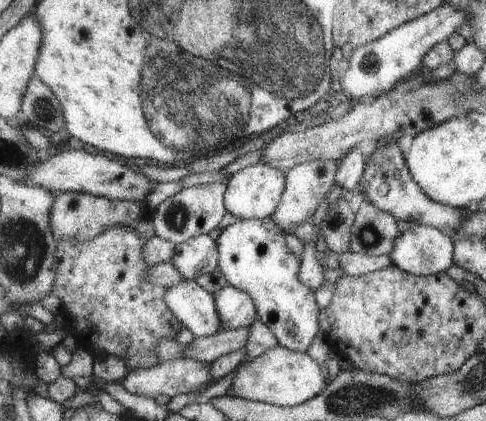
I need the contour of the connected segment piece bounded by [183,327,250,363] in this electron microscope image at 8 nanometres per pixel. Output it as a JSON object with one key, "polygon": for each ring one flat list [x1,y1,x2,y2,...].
{"polygon":[[250,327,237,329,220,329,213,335,195,338,191,344,184,348,184,359,197,360,198,362,212,363,218,357,231,352,236,352,246,346]]}

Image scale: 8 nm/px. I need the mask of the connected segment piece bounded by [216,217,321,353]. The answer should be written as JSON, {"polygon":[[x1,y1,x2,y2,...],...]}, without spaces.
{"polygon":[[271,217,240,219,227,226,216,240,219,266,228,284,253,296,257,316,274,332,278,345,306,353,320,330,320,306,314,299,314,290,298,280,300,258,288,248,286,234]]}

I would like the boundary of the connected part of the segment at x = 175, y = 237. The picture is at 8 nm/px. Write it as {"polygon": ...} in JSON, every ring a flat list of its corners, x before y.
{"polygon":[[216,182,184,187,173,196,167,197,151,215,156,226,156,235,164,240,180,244,199,234,208,234,220,224,226,210,224,194,227,183]]}

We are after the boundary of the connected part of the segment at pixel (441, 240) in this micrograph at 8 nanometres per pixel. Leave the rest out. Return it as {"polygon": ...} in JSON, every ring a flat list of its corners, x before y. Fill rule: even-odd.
{"polygon":[[411,225,408,230,400,232,394,238,394,248,388,256,392,260,392,265,396,265,404,272,422,276,433,275,446,271,454,263,455,246,451,233,428,225]]}

